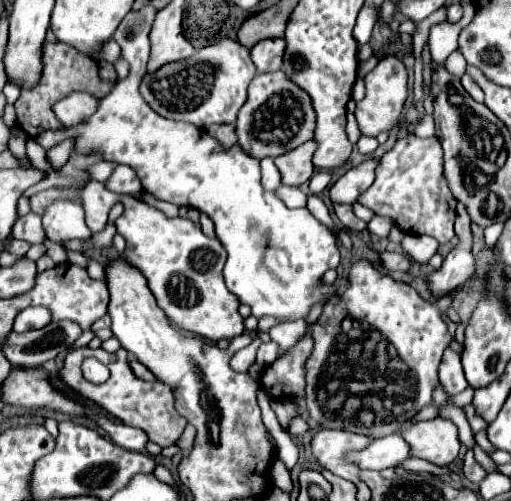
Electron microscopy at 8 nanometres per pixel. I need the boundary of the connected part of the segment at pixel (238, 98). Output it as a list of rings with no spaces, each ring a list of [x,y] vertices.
[[[222,37],[212,45],[198,49],[192,57],[166,63],[154,73],[146,73],[140,83],[144,101],[162,117],[174,121],[188,121],[200,129],[214,123],[234,123],[247,99],[248,86],[256,69],[250,57],[250,49],[240,41]]]

